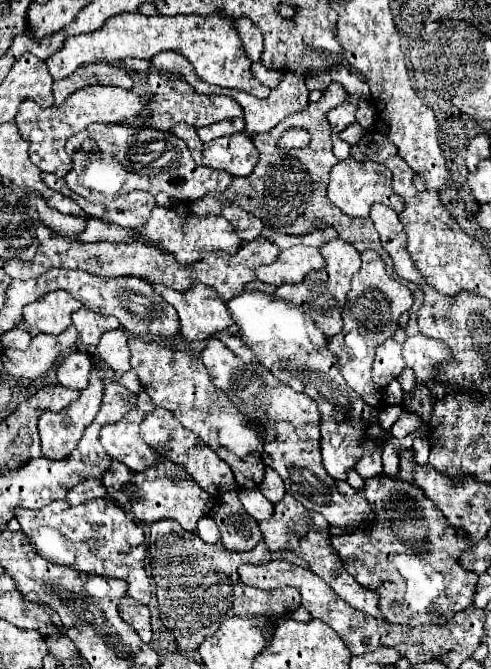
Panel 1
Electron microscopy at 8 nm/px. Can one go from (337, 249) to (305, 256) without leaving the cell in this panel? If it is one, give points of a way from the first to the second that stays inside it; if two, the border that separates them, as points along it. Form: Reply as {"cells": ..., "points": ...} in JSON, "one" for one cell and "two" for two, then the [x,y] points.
{"cells":"two","points":[[277,287],[284,284],[300,283],[312,272],[325,271],[327,264],[320,249]]}

